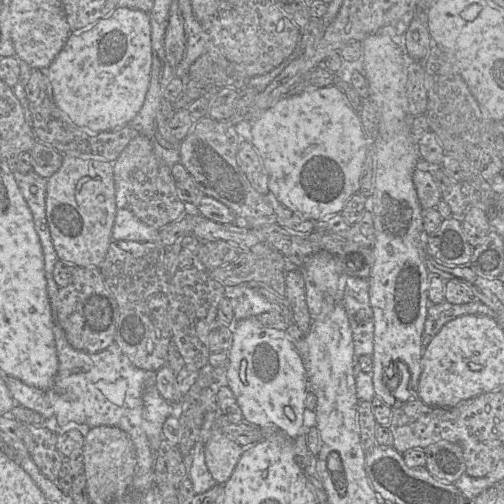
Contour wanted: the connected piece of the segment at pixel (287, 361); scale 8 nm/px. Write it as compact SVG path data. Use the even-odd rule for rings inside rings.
M257 317L232 325L232 344L226 363L226 384L232 390L244 420L259 427L275 427L289 438L297 438L303 426L305 395L309 390L305 363L284 330L264 326Z

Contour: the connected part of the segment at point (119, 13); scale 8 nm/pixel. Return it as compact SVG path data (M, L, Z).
M116 7L108 16L98 20L93 25L76 33L70 33L66 44L54 59L54 61L45 70L51 83L54 99L59 108L69 117L69 119L80 129L90 136L95 136L100 132L117 130L131 122L140 111L150 82L150 72L152 64L151 49L151 24L150 16L140 10L134 10L126 7Z

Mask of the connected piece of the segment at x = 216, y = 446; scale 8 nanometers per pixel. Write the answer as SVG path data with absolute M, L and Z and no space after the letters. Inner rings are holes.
M213 434L204 445L206 466L212 478L225 484L231 477L244 448L222 434Z

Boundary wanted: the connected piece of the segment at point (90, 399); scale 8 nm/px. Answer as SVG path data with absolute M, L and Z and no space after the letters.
M13 170L16 182L32 212L35 229L42 248L46 294L52 315L52 326L58 356L58 370L48 389L30 386L21 380L5 376L8 390L15 402L38 412L45 418L54 417L53 397L59 396L68 402L73 410L67 410L68 422L73 421L89 428L113 426L123 430L131 439L136 456L136 471L130 482L133 494L146 494L154 486L154 456L162 440L162 427L165 420L178 412L158 392L155 386L155 373L147 372L133 365L120 347L114 342L105 350L90 354L74 349L67 341L57 319L59 287L53 278L53 269L59 257L53 245L46 212L47 179L34 170L22 173Z

